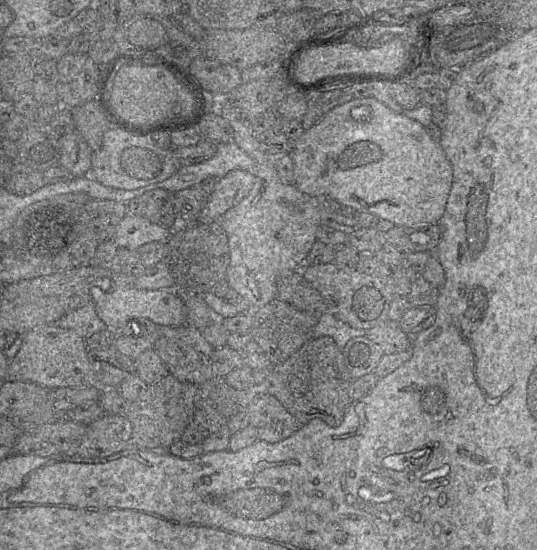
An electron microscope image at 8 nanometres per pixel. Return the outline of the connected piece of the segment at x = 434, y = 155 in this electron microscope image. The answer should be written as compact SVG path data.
M374 98L355 99L329 111L316 125L306 129L302 136L293 141L291 157L294 165L294 184L299 191L316 198L329 197L356 211L363 211L375 216L377 219L390 221L394 226L438 224L444 214L452 186L452 167L439 142L435 141L427 129L419 122L394 112Z

